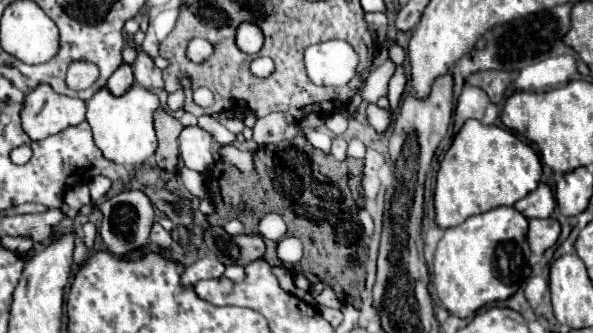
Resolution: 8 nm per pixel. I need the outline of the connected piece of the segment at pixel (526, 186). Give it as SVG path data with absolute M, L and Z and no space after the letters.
M476 119L464 123L452 141L452 147L444 155L438 181L434 189L436 225L442 229L456 227L472 215L492 211L502 205L514 205L518 199L532 193L542 175L540 157L534 149L496 125L482 125Z

